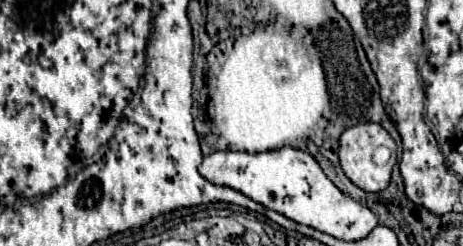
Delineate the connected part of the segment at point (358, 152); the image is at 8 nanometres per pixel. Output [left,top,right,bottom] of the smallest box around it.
[338,121,396,193]

